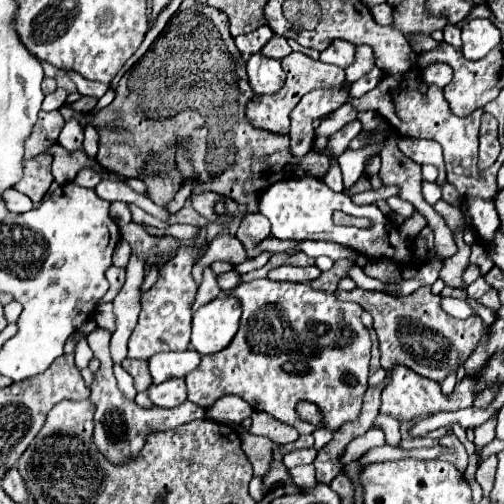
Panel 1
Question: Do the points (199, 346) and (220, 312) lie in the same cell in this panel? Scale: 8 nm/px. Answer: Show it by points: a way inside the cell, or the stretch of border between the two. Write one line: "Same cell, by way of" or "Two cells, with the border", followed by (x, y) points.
Same cell, by way of (206, 324)

